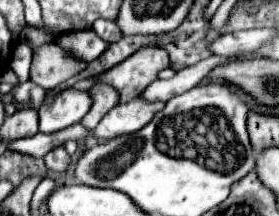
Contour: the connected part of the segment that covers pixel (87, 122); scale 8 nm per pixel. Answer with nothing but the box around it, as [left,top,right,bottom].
[80,85,118,129]

